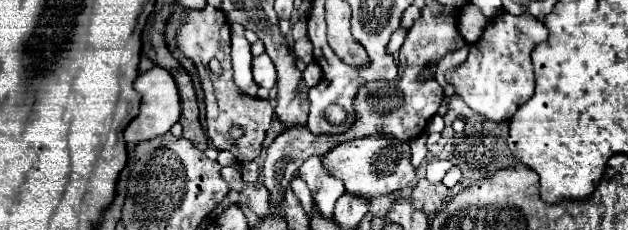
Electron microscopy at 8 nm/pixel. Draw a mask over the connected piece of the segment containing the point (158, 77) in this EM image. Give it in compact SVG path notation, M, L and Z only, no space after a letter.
M154 67L150 71L146 71L136 79L134 89L142 95L142 105L140 105L140 115L130 123L130 127L124 133L126 141L128 143L138 143L138 141L154 139L158 135L168 133L170 127L174 123L178 123L178 119L182 115L182 103L178 99L178 87L176 87L170 71L166 71L164 67Z

